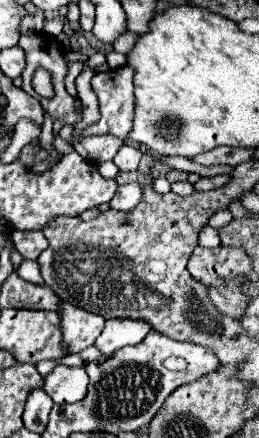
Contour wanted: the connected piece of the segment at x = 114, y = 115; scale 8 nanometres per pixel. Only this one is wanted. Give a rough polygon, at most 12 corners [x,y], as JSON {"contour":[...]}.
{"contour":[[133,66],[93,76],[101,120],[79,138],[131,130]]}

